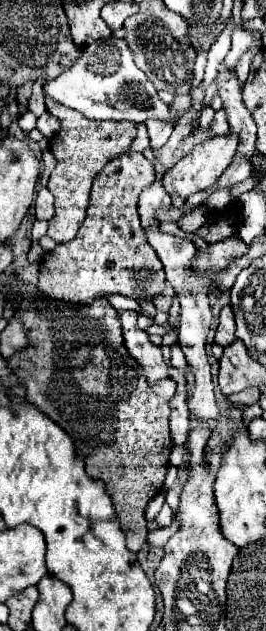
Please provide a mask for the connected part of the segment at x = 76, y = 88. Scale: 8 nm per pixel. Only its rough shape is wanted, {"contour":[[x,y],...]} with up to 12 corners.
{"contour":[[116,36],[44,94],[92,120],[172,120]]}

